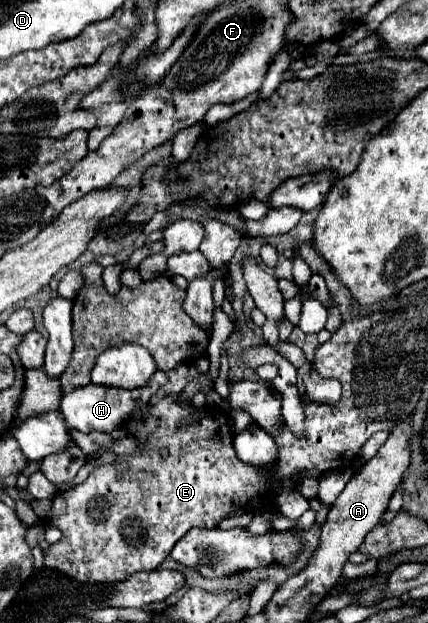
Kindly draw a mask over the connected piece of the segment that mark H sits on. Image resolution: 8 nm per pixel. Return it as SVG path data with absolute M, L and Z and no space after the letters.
M157 371L155 375L151 375L151 383L144 387L140 386L141 389L111 389L111 387L103 387L103 385L87 385L83 389L77 389L73 393L67 393L63 395L61 399L61 411L69 423L69 427L77 429L77 431L83 431L83 433L91 433L91 431L105 431L105 433L111 433L115 429L119 429L123 423L127 423L131 419L131 415L137 411L139 405L145 405L149 403L151 395L167 383L167 375L165 371Z

